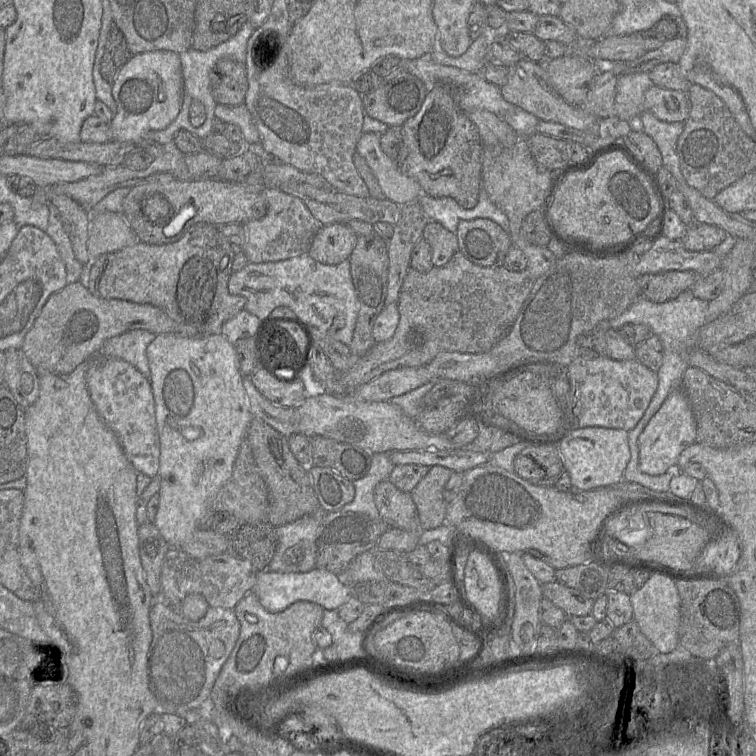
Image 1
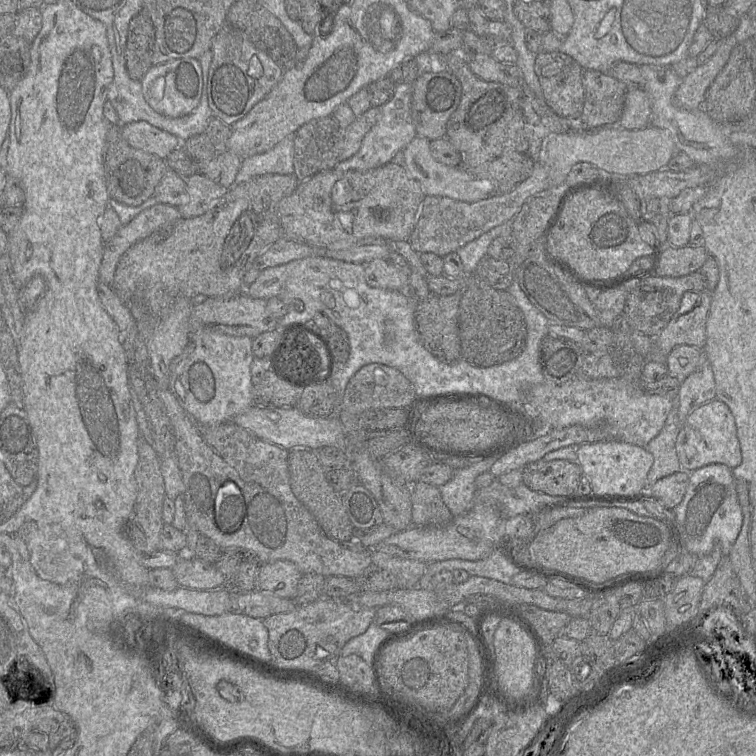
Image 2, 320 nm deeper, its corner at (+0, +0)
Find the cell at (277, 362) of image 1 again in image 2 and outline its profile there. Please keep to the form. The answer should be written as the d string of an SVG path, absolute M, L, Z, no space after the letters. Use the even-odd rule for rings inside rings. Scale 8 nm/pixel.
M304 325L283 329L276 349L278 368L292 381L304 384L323 382L331 369L332 358L327 344Z

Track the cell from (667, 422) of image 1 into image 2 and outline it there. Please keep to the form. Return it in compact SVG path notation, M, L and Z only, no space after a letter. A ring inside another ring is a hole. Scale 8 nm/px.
M716 398L689 414L679 429L675 448L685 471L694 471L709 464L724 464L733 469L742 461L734 416L728 406Z

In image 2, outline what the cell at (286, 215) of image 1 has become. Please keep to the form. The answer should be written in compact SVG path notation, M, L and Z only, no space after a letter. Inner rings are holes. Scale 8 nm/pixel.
M395 83L393 97L380 106L378 119L362 140L360 149L352 157L338 163L335 171L368 171L383 166L400 155L405 147L417 136L411 117L413 83Z

